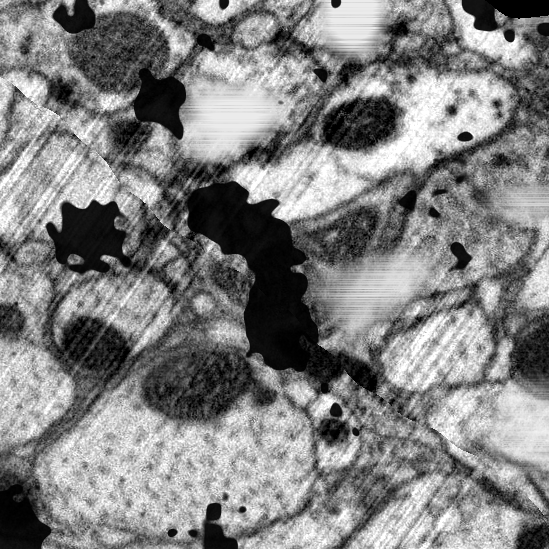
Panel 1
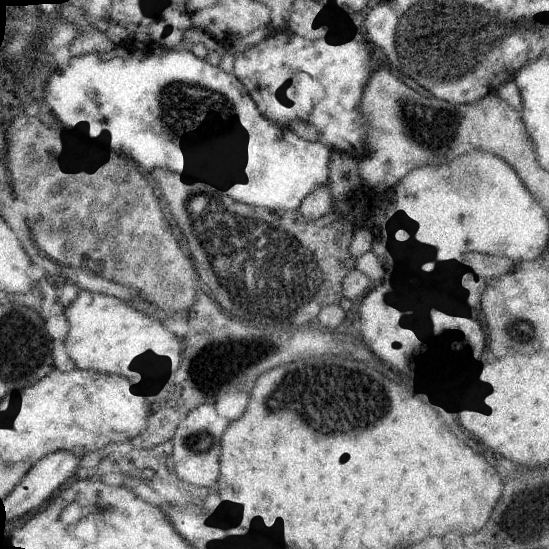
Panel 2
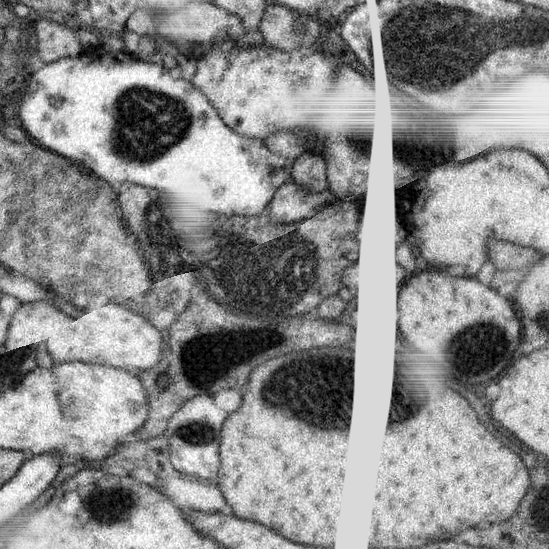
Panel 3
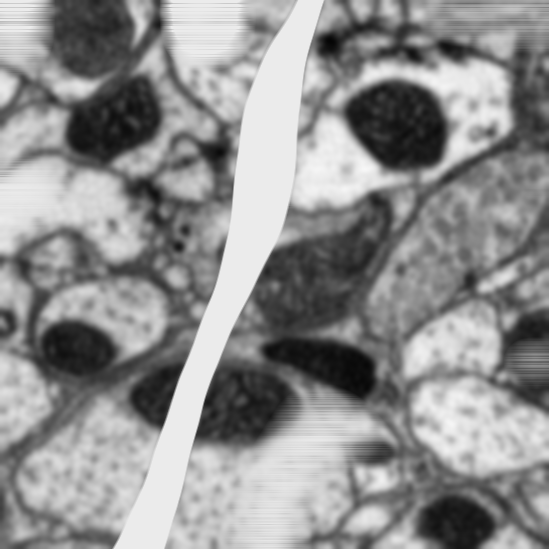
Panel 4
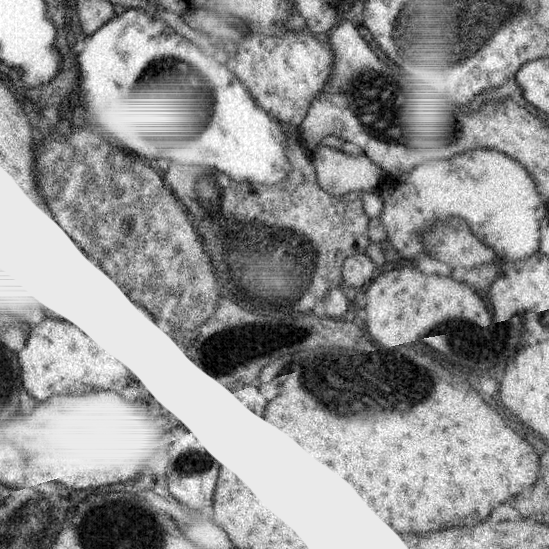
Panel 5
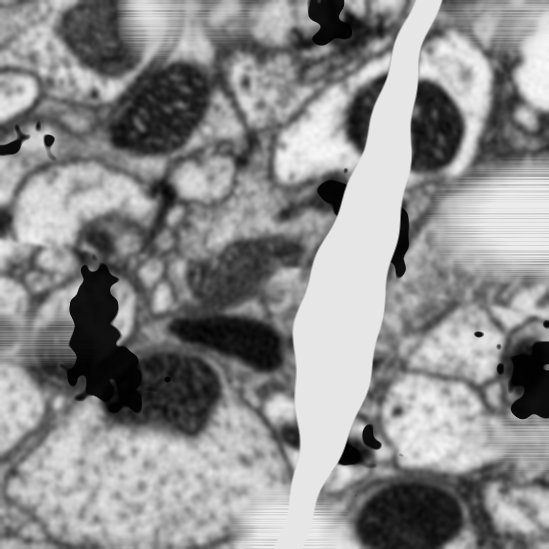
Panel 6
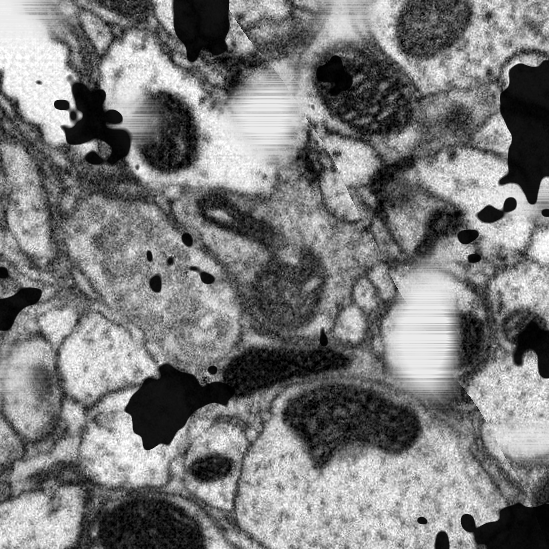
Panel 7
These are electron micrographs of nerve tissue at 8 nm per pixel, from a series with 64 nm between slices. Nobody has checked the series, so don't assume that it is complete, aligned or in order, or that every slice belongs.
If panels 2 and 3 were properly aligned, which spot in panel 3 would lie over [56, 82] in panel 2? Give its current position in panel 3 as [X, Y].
[25, 91]

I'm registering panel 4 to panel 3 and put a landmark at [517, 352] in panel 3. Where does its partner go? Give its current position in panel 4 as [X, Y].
[35, 351]

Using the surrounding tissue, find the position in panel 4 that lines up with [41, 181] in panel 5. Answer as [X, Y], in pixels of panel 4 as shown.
[539, 208]

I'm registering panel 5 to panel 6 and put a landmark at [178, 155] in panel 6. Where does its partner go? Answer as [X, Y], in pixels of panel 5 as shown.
[372, 145]

